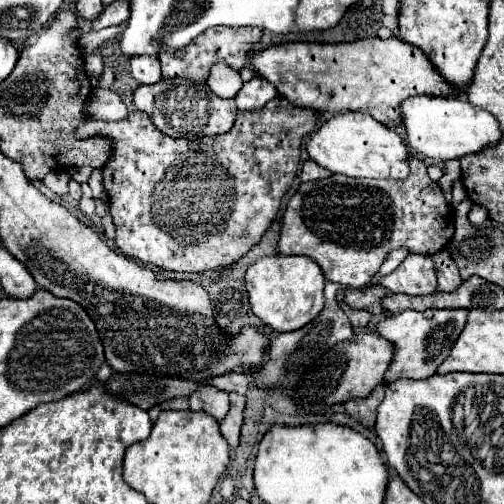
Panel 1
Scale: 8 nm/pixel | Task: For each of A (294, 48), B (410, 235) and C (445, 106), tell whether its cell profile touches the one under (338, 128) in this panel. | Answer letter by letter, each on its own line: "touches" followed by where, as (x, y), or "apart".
A: touches (364, 112)
B: touches (377, 178)
C: touches (406, 145)

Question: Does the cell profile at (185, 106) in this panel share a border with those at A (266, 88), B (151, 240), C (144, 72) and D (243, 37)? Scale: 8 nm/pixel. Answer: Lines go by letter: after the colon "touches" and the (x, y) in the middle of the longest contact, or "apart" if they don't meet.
A: touches (235, 103)
B: touches (184, 138)
C: touches (152, 83)
D: touches (184, 80)

